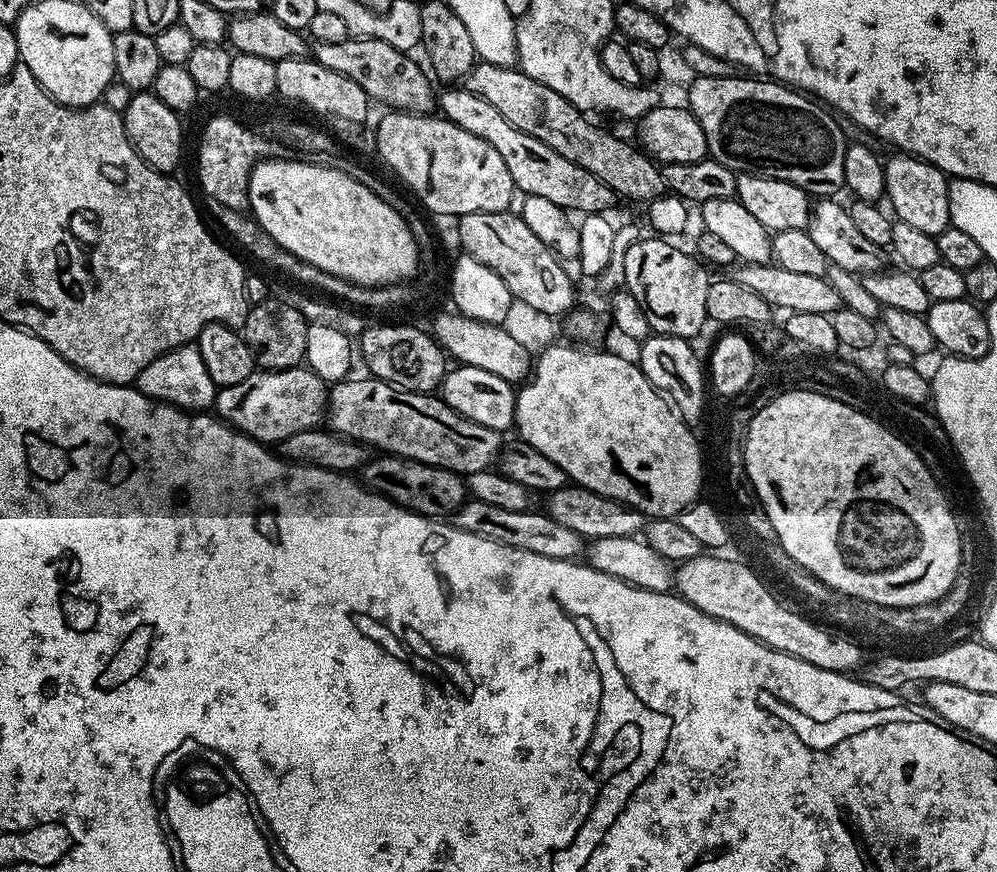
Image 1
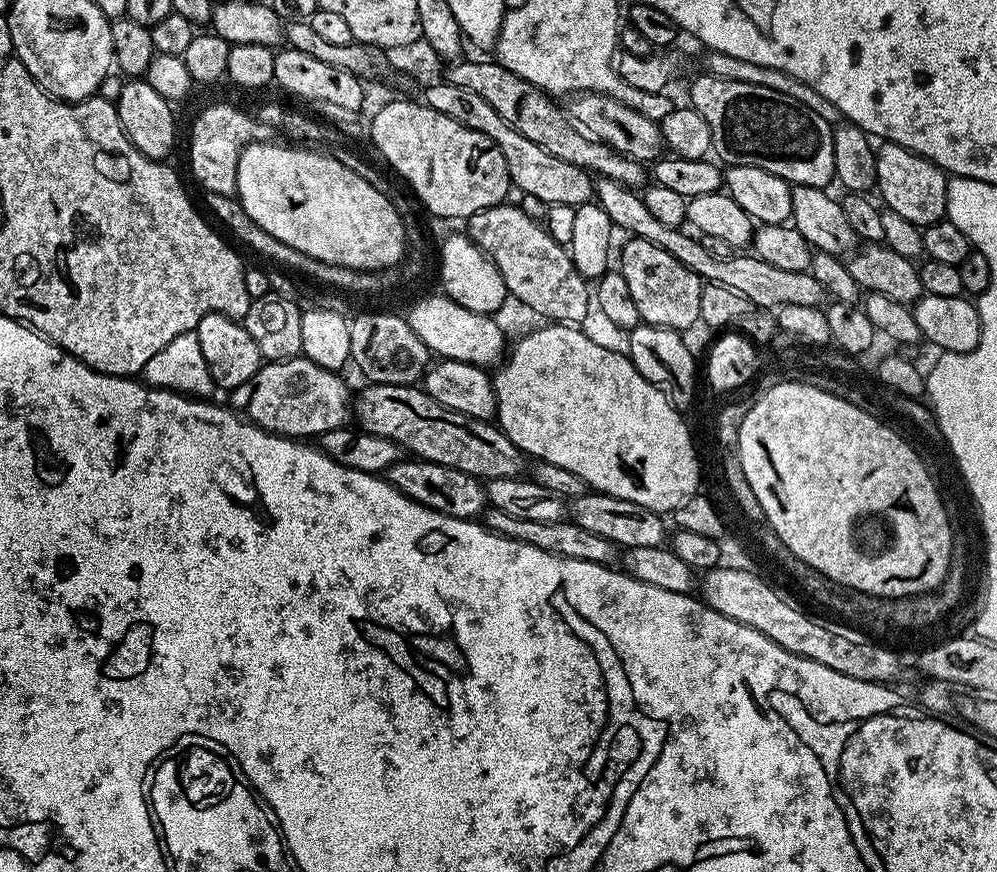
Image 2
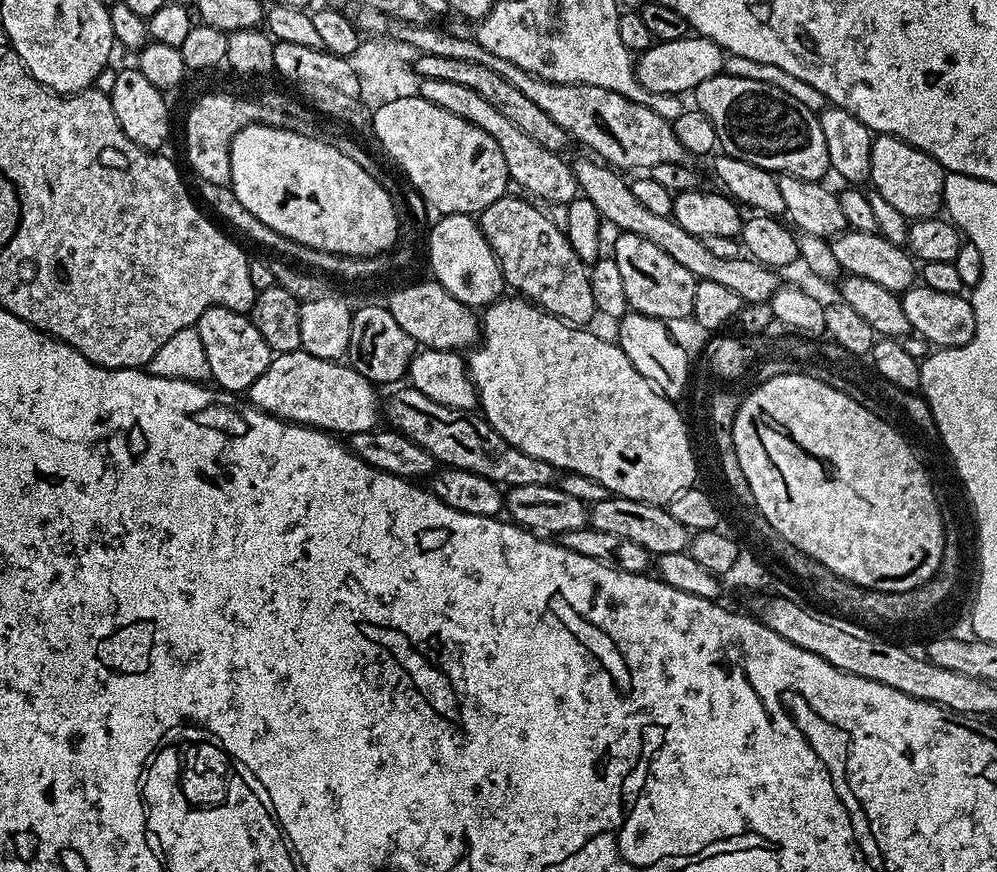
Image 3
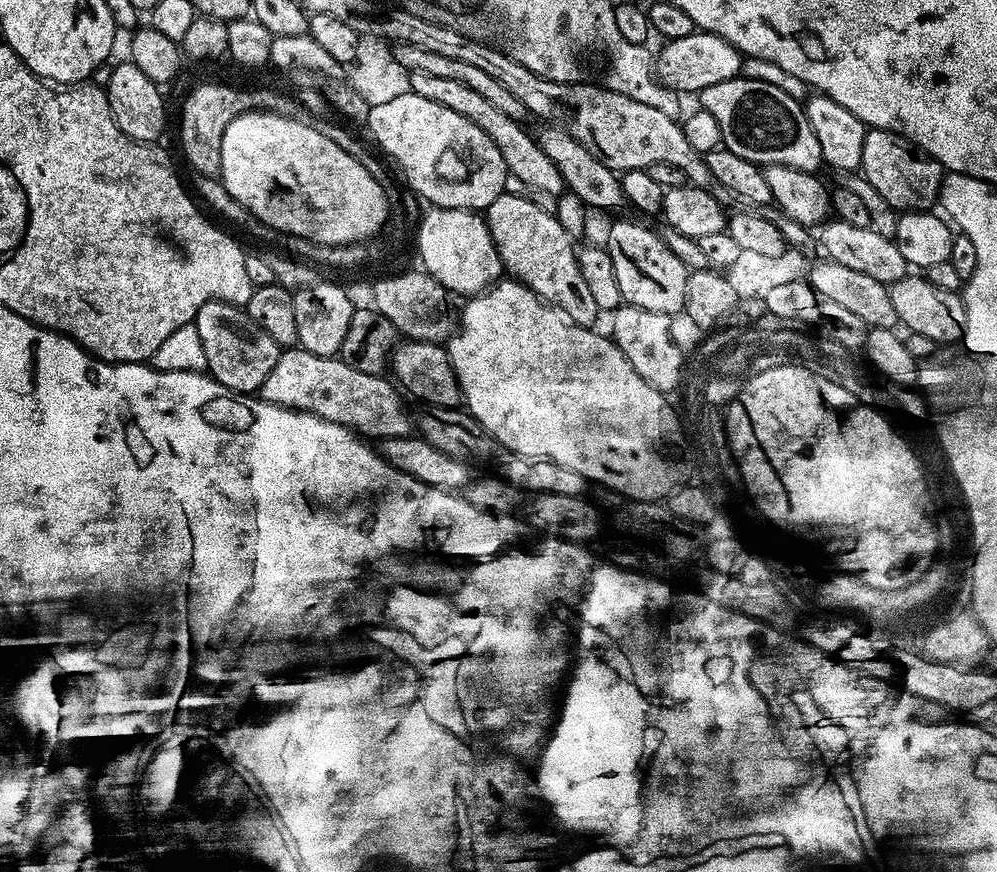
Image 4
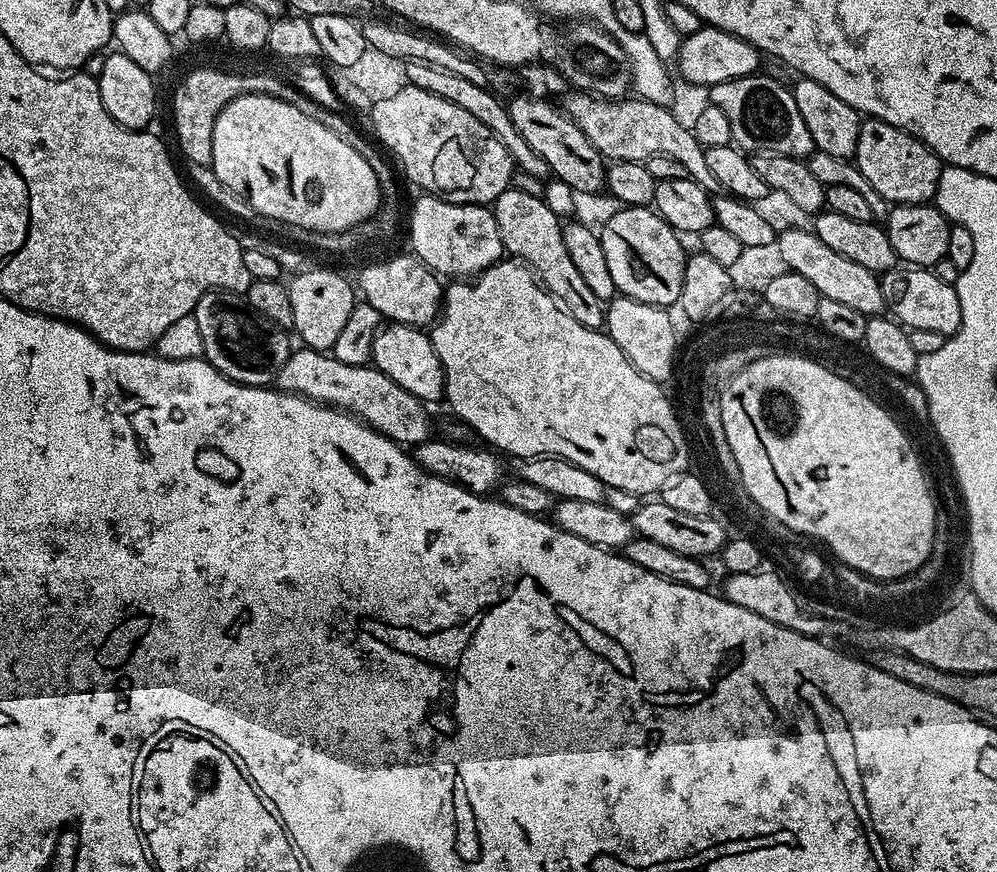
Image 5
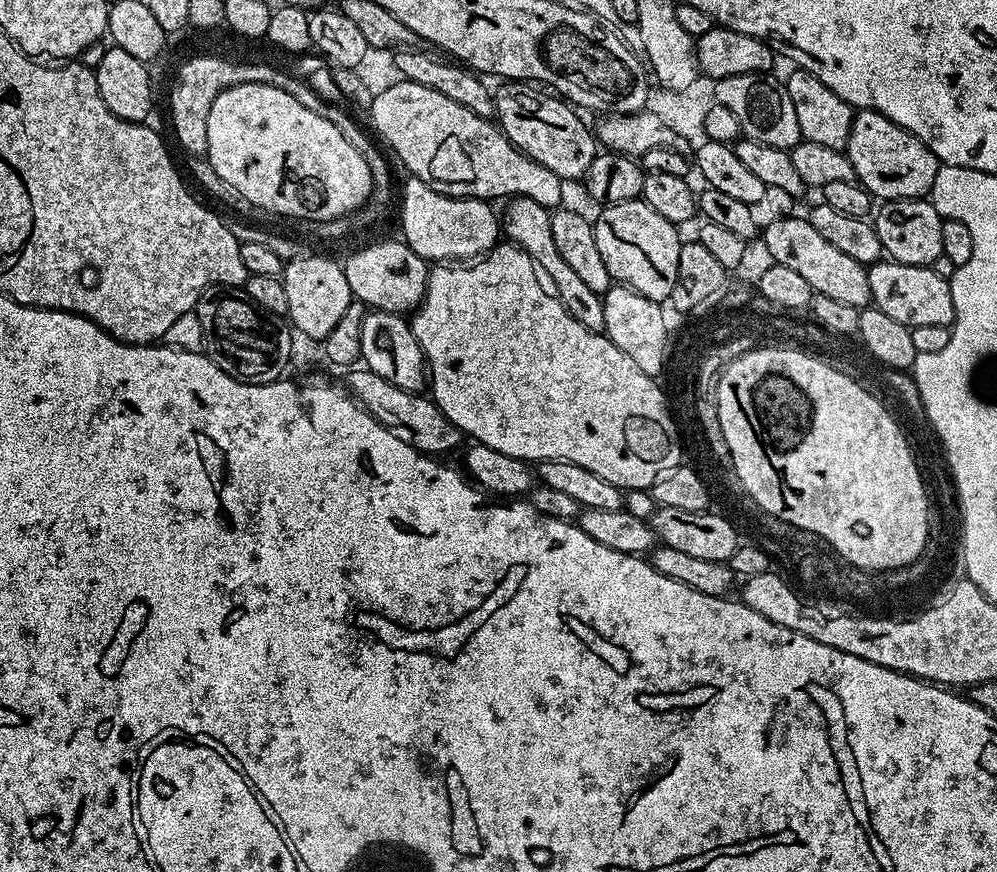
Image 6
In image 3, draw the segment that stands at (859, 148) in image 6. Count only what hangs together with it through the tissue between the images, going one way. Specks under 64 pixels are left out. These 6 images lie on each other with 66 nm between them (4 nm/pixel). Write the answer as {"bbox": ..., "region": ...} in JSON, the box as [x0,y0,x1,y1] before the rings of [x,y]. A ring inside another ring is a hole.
{"bbox":[870,135,946,218],"region":[[[877,135],[872,142],[872,174],[870,184],[894,210],[906,218],[932,218],[941,211],[946,196],[946,172],[928,153],[897,140],[895,136]]]}

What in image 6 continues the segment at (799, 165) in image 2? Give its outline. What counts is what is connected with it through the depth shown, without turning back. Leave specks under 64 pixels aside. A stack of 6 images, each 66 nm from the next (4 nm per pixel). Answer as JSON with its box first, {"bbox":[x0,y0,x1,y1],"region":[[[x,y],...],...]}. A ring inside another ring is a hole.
{"bbox":[716,72,801,150],"region":[[[763,72],[734,74],[730,78],[716,81],[716,103],[726,106],[726,110],[731,110],[734,118],[738,118],[743,139],[785,150],[791,150],[801,141],[798,117],[794,115],[794,102],[790,102],[787,87],[776,81],[772,74]]]}

